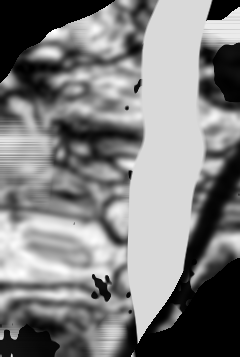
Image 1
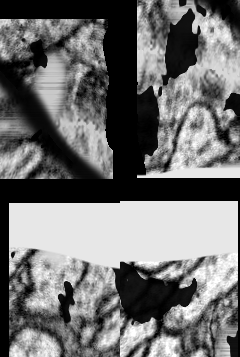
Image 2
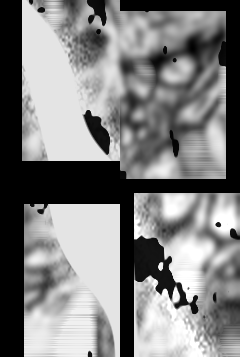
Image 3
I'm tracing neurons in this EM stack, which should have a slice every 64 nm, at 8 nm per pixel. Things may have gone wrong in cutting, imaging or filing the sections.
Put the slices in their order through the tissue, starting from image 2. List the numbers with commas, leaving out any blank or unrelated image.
2, 3, 1

